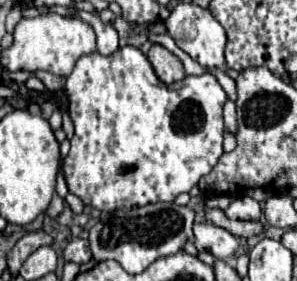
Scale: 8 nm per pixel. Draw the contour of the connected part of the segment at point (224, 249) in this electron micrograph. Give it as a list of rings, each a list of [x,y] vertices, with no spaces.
[[[212,223],[194,225],[194,245],[198,251],[208,251],[216,259],[228,259],[238,251],[238,239]]]

